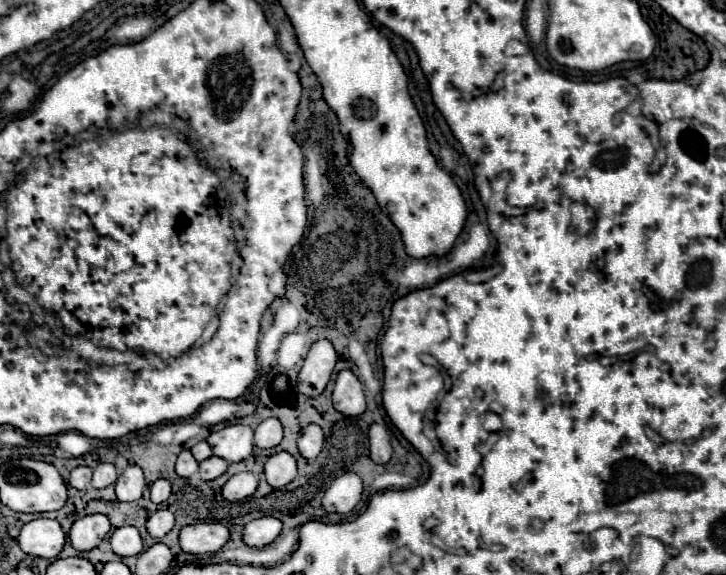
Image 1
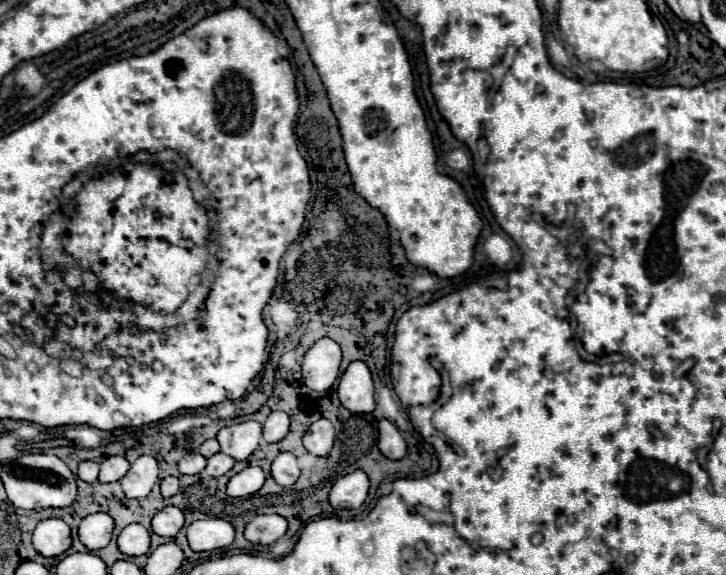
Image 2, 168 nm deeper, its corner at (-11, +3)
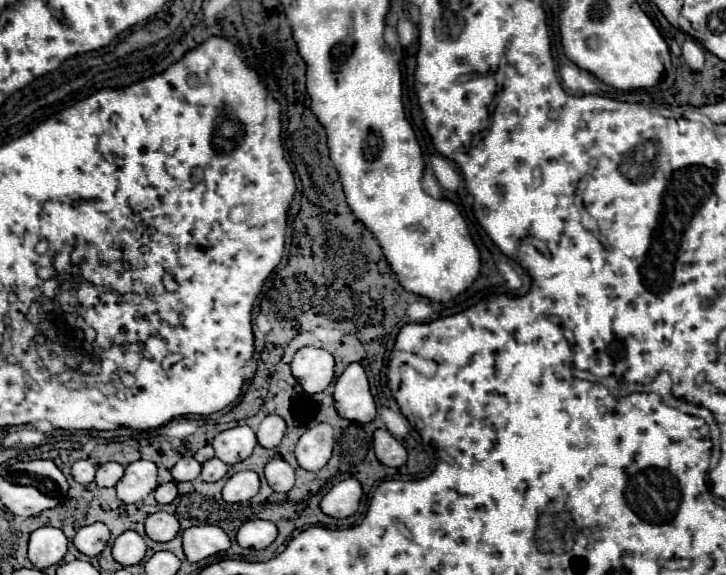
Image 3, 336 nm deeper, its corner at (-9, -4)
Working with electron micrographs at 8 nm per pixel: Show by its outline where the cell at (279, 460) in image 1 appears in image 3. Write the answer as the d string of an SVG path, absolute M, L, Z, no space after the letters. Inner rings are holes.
M276 459L276 461L270 461L264 469L264 477L268 481L268 485L274 489L274 491L280 491L280 493L286 493L292 489L294 485L294 469L282 461L282 459Z

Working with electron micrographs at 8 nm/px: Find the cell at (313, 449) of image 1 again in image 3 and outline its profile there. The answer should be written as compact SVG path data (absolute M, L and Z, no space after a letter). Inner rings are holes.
M318 423L316 427L308 429L296 443L296 461L306 471L320 471L334 447L334 429L328 423Z

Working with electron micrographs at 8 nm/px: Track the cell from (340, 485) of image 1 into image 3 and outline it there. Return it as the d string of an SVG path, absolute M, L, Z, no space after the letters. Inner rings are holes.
M344 479L340 483L336 483L320 501L320 509L322 513L336 517L336 519L344 519L350 517L362 499L362 487L356 479Z

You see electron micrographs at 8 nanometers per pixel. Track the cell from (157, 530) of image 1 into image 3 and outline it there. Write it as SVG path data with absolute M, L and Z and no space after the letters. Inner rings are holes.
M160 511L160 513L148 515L144 529L152 541L170 541L180 531L180 525L178 525L178 519L174 515Z

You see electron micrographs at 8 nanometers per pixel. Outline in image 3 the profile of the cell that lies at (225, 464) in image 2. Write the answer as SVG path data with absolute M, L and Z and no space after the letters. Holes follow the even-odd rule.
M216 457L202 463L202 479L204 481L218 481L226 475L226 471L228 471L228 465Z

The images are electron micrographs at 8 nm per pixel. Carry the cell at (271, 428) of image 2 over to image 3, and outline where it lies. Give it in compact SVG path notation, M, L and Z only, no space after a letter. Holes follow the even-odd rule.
M266 415L264 421L260 423L258 431L256 431L256 437L258 437L258 443L262 447L270 449L270 447L276 447L282 441L284 433L286 433L284 419L280 419L278 415Z

